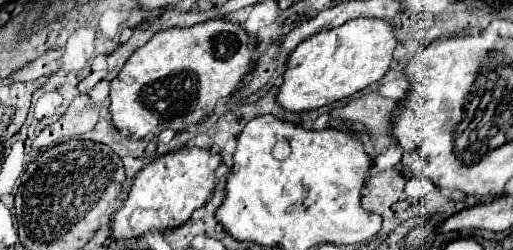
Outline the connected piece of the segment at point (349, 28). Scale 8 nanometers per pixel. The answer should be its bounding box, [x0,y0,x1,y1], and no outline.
[277,19,397,111]

